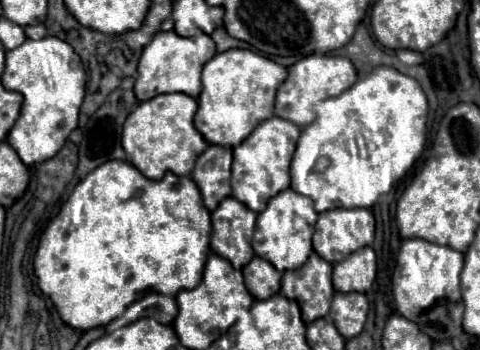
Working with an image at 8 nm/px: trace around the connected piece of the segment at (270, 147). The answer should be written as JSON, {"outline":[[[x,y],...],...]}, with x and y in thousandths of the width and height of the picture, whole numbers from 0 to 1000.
{"outline":[[[565,334],[548,346],[506,409],[485,426],[485,494],[481,534],[485,563],[506,574],[523,603],[540,609],[556,591],[556,574],[581,546],[602,534],[602,471],[619,420],[627,369],[585,334]]]}

